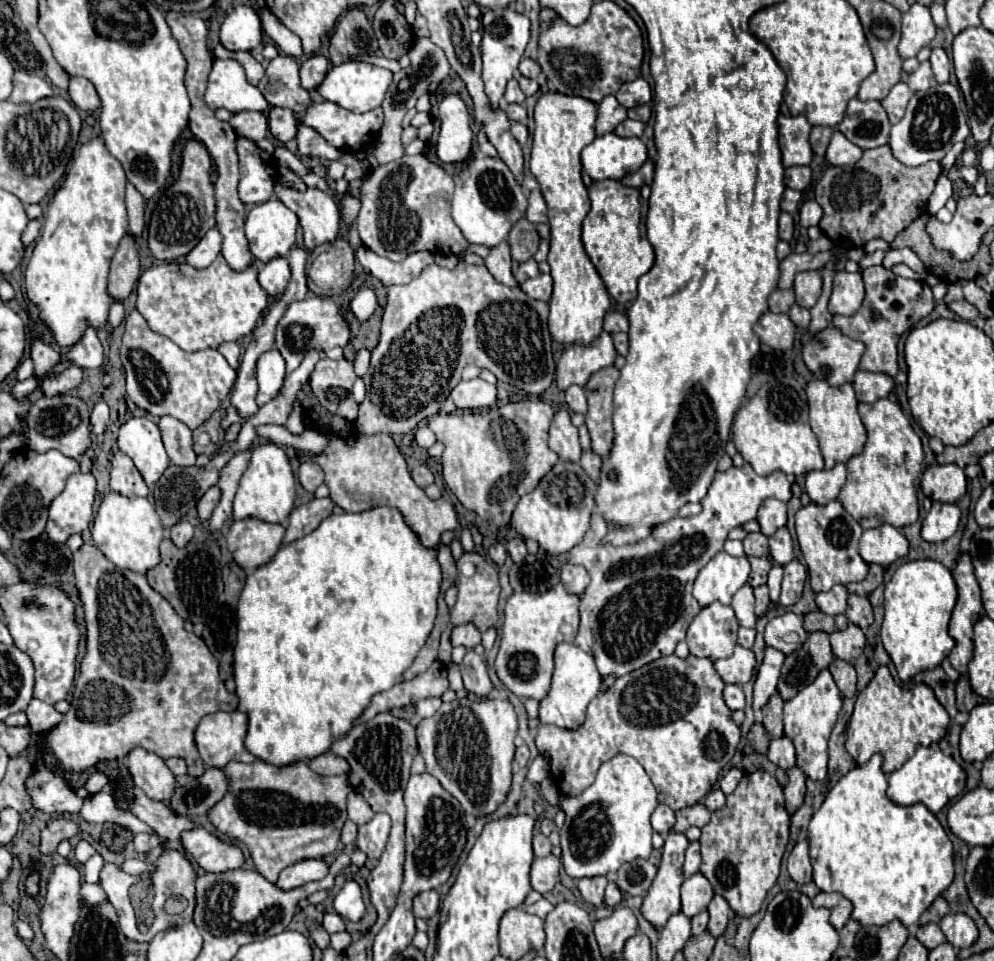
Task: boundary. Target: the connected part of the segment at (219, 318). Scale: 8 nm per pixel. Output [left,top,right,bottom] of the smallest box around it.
[136,254,268,352]

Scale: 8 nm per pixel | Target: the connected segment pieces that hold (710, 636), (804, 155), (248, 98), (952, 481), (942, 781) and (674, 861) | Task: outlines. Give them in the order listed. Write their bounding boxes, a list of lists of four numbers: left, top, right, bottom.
[[686,602,736,658],[778,116,812,168],[206,60,268,114],[920,464,966,502],[888,746,966,812],[642,832,688,930]]

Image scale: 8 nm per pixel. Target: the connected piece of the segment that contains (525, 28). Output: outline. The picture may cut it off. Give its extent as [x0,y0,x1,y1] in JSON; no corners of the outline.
[482,10,530,108]

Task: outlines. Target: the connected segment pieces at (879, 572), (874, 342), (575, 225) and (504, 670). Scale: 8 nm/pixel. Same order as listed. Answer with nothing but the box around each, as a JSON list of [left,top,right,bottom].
[[846,564,884,596],[834,266,934,376],[530,92,610,342],[496,582,580,700]]

